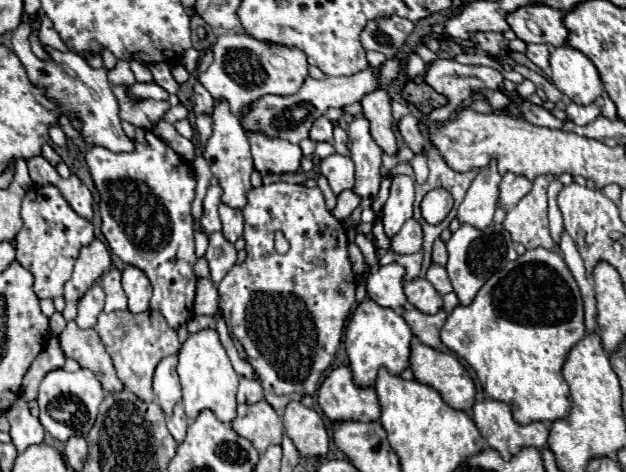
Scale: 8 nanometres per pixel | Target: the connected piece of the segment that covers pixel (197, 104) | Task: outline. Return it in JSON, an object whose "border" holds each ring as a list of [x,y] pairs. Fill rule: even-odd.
{"border":[[[196,82],[196,86],[194,86],[194,114],[196,116],[210,114],[212,108],[214,108],[214,98],[200,82]]]}

